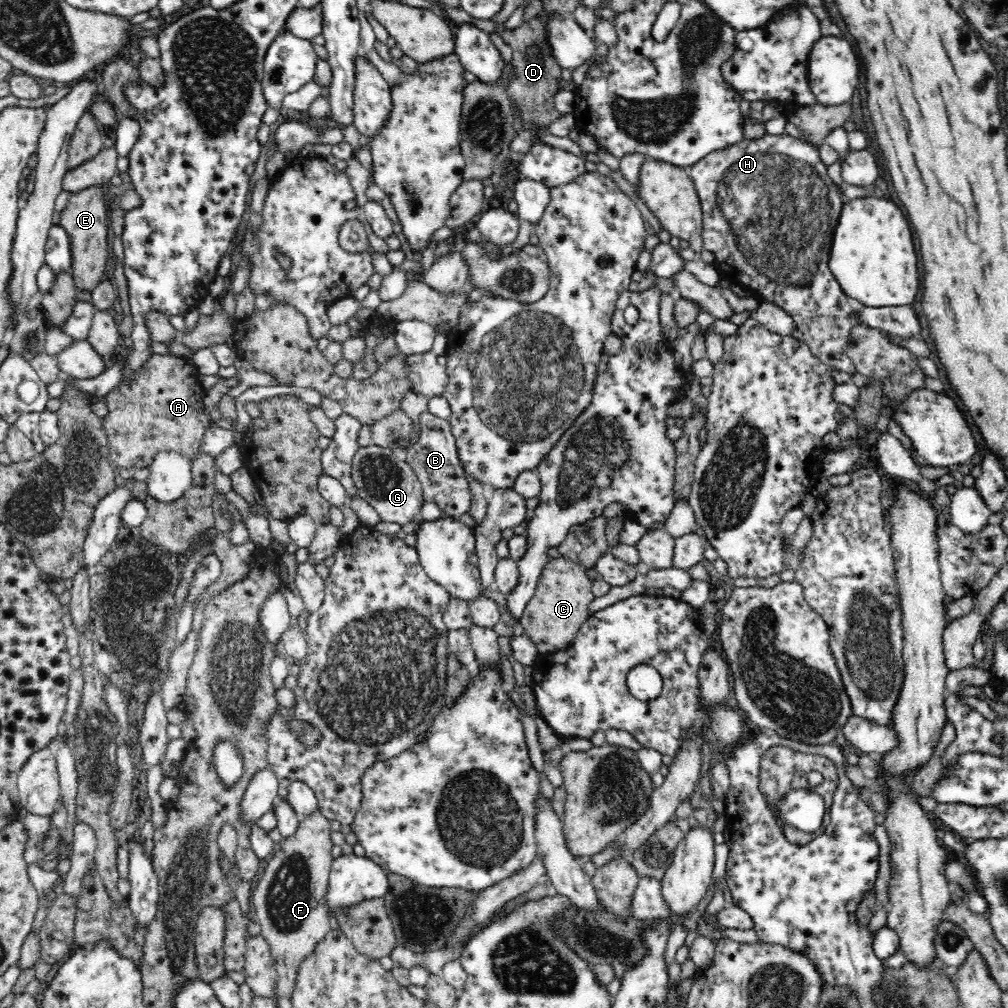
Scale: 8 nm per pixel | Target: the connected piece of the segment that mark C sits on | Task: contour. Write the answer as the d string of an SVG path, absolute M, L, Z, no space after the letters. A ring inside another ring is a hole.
M562 556L549 559L538 579L535 595L518 622L540 653L560 651L572 644L577 630L589 617L588 604L594 600L591 586L592 580L580 563Z

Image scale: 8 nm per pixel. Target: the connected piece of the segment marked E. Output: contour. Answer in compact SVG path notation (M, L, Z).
M93 186L72 193L65 209L61 212L61 224L70 237L70 257L72 257L71 278L78 291L91 293L93 288L104 280L106 260L108 260L108 217L104 202L112 199L110 189L102 191L102 187Z

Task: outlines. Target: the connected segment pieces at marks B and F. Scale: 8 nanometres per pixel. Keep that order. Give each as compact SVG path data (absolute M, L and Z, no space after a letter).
M430 412L420 416L418 441L406 448L405 461L413 468L422 487L423 499L440 507L445 515L459 518L471 507L472 493L467 475L460 466L456 441L447 420Z
M317 809L299 824L298 830L284 839L274 856L266 862L264 874L252 894L256 924L270 947L270 958L278 975L275 998L289 998L298 966L305 956L334 928L327 905L332 864L330 822Z

